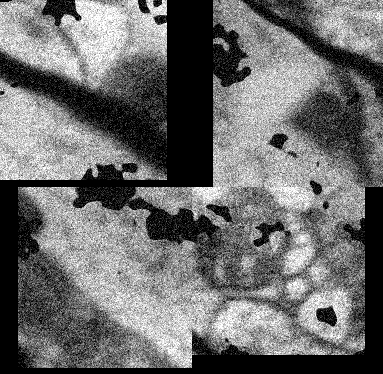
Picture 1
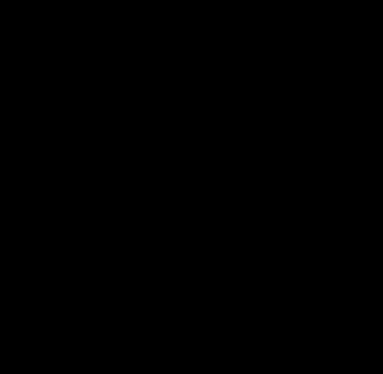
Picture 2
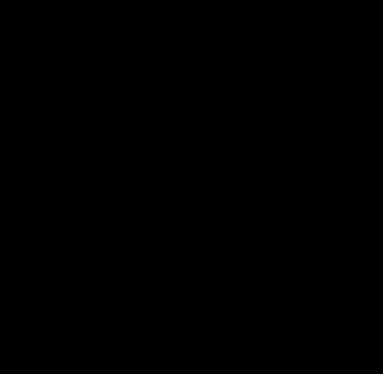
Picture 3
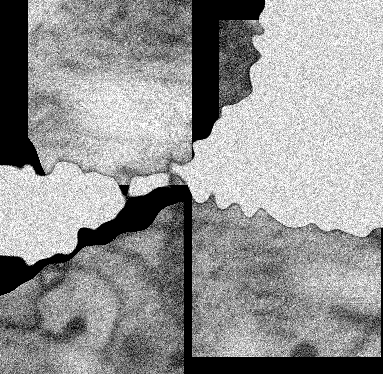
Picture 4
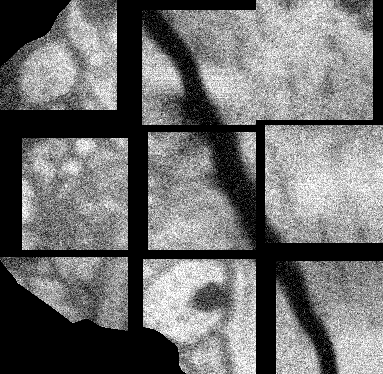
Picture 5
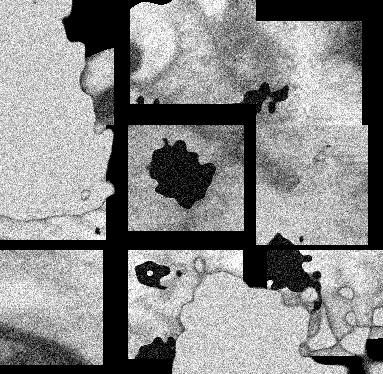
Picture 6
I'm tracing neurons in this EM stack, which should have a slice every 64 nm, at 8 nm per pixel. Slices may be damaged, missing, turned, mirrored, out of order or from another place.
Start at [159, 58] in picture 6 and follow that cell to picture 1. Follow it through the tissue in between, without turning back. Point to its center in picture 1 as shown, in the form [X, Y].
[100, 33]

